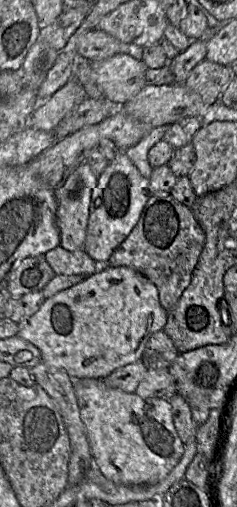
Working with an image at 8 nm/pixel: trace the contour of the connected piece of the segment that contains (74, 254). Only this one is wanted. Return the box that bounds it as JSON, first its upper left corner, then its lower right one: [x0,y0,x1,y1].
[44,245,109,277]

